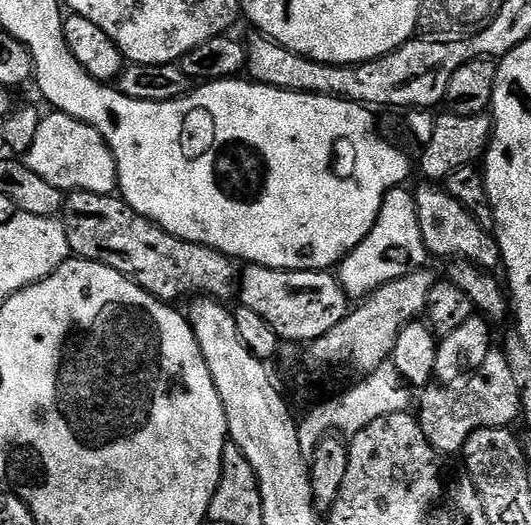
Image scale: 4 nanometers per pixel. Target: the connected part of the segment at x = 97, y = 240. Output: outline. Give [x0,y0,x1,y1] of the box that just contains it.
[63,190,239,304]

